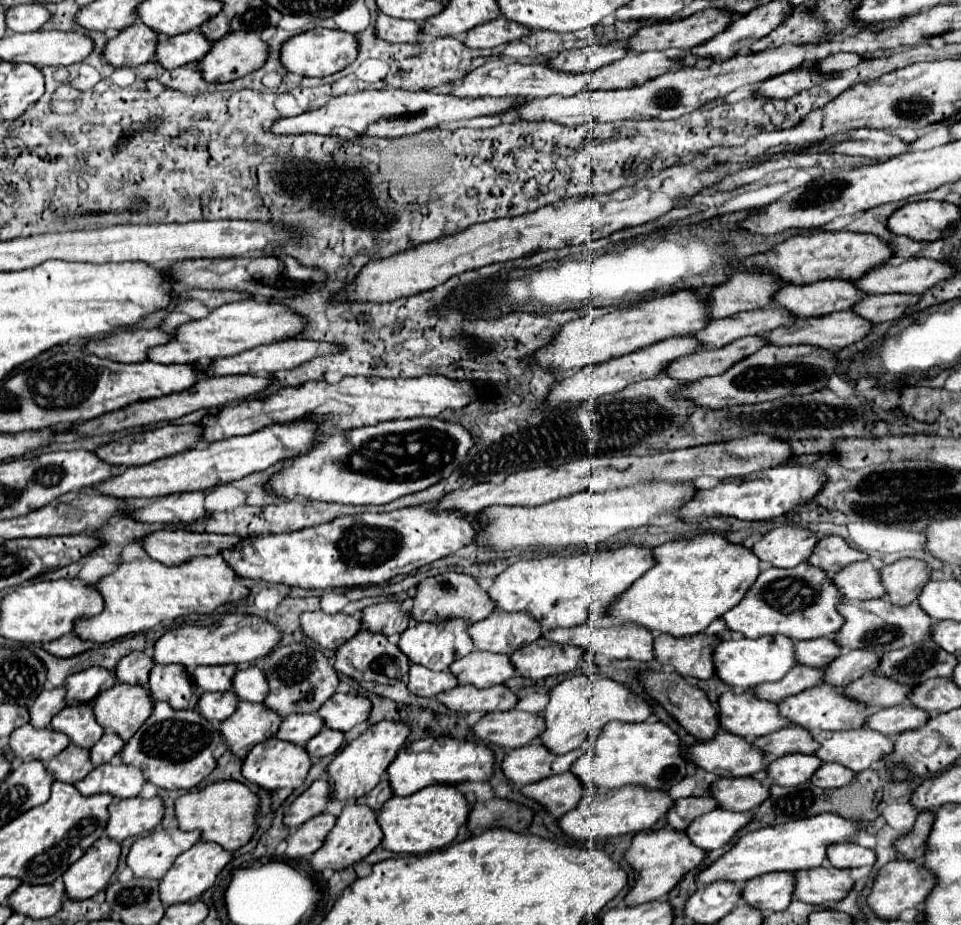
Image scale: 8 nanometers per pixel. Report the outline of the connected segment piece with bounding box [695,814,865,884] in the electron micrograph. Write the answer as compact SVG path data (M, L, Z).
M817 814L805 820L791 820L787 824L777 824L761 828L741 836L729 852L717 858L711 866L695 876L697 884L711 884L717 880L745 882L767 872L793 872L797 868L817 868L825 860L825 848L837 842L853 842L857 828L865 828L865 822L845 820L837 814Z

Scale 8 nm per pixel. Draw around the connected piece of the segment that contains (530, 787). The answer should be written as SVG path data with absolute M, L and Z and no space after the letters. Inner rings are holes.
M563 772L523 786L521 794L539 802L551 816L559 818L569 808L573 808L573 804L577 804L583 790L585 788L581 788L577 776L573 776L571 772Z

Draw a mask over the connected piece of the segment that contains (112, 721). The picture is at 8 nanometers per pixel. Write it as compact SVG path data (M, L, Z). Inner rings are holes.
M113 684L109 690L101 692L93 704L95 720L107 730L115 732L123 740L129 740L141 722L145 722L153 712L153 702L143 686Z

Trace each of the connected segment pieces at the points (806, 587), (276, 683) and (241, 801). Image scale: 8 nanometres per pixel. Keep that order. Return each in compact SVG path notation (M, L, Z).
M801 562L789 570L763 570L745 592L741 604L725 612L721 618L731 632L739 632L745 638L759 638L765 634L783 634L791 640L829 638L837 632L837 628L841 628L843 622L837 612L837 604L841 602L843 598L833 586L833 580L809 562Z
M303 644L275 648L261 670L265 672L269 684L269 694L263 700L263 706L277 712L281 718L299 712L317 712L321 704L335 694L339 684L337 672L329 664L329 660L319 650Z
M225 780L207 784L201 790L193 790L175 800L175 818L181 830L199 830L203 842L215 842L223 850L237 850L245 846L255 832L255 812L259 798L241 782Z

